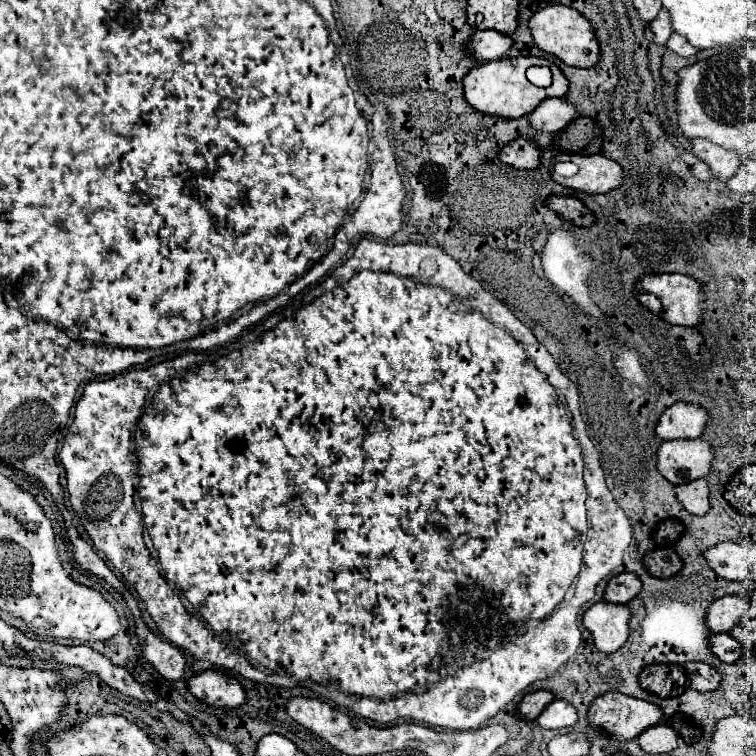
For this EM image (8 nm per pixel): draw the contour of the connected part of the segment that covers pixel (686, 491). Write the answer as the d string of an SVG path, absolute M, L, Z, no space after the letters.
M704 478L692 480L688 484L680 484L674 488L676 498L680 504L690 512L690 514L706 514L710 510L710 500L708 500L708 484Z

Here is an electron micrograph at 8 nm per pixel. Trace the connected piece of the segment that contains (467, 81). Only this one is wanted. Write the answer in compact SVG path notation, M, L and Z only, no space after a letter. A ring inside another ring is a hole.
M528 56L500 58L500 60L486 62L486 64L478 64L470 72L466 72L462 82L464 82L464 98L466 98L466 102L474 110L486 112L486 114L496 116L496 118L520 118L520 116L526 116L542 100L546 100L546 98L562 98L568 92L568 80L554 62L544 60L544 58L528 58ZM530 66L548 66L552 70L552 84L548 88L536 88L526 78L526 70Z

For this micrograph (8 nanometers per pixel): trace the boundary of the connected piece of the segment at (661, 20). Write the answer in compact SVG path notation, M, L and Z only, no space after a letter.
M660 10L660 14L656 16L656 20L652 22L650 30L652 30L652 34L654 34L654 42L662 48L662 46L666 44L666 40L670 38L670 34L672 34L670 18L668 18L668 12L666 12L666 10Z

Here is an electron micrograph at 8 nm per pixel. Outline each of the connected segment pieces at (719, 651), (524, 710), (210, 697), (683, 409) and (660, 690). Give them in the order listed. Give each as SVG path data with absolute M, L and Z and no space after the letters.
M712 634L708 638L708 648L712 648L712 654L716 654L722 662L730 664L738 662L746 654L746 648L730 634Z
M538 690L538 692L532 692L532 694L526 694L518 708L516 708L516 716L520 716L522 720L536 720L538 714L542 712L544 706L548 706L556 696L552 692L544 692L544 690Z
M206 670L190 678L186 686L188 692L200 702L216 708L238 708L246 700L242 684L216 670Z
M676 402L666 408L660 416L654 432L662 440L678 440L678 438L700 438L708 420L708 412L694 404Z
M652 664L642 668L638 676L640 686L646 692L652 692L660 698L672 698L680 696L684 690L688 690L686 672L678 664Z

